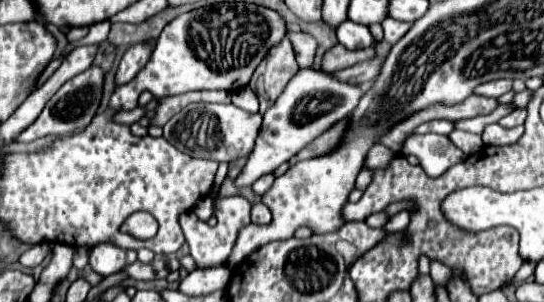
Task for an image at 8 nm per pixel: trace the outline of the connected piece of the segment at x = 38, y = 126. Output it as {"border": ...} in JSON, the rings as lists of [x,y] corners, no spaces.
{"border":[[[90,67],[86,71],[82,71],[80,75],[68,79],[58,91],[56,95],[46,103],[44,111],[40,113],[40,117],[36,119],[36,123],[32,123],[26,131],[22,131],[22,135],[18,137],[18,141],[34,141],[38,137],[46,137],[46,135],[64,135],[70,133],[74,129],[84,129],[90,125],[92,117],[96,115],[96,109],[100,105],[100,95],[102,95],[102,79],[104,73],[98,67]]]}

